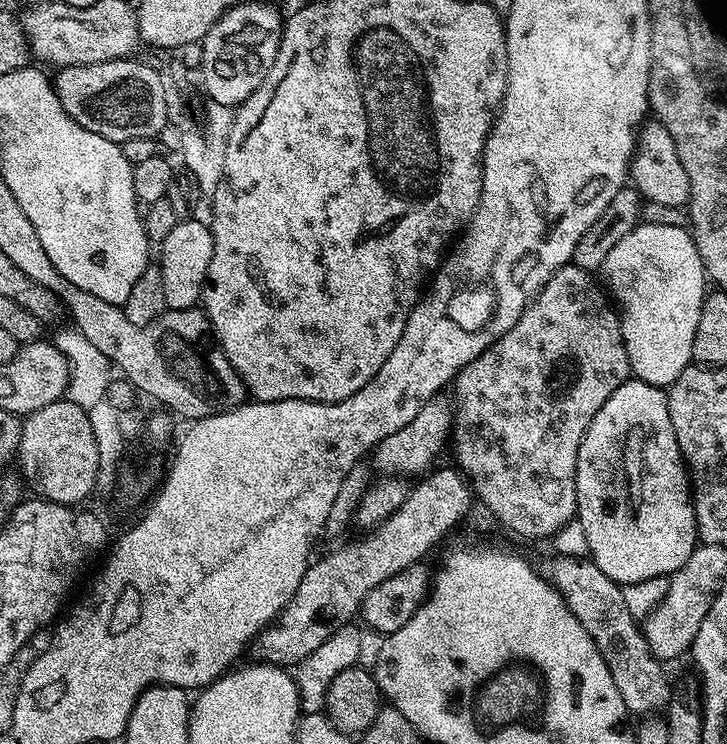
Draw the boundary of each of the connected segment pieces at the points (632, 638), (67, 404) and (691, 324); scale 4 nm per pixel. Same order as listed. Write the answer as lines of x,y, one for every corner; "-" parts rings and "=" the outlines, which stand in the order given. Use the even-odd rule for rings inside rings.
549,555
550,558
542,567
542,575
552,587
558,590
558,594
570,606
574,618
586,626
586,634
594,638
606,666
610,670
610,678
614,678
614,686
618,686
618,694
622,694
624,705
628,707
629,713
633,717
648,718
653,714
660,714
668,707
668,700
672,696
673,685
668,685
668,676
664,673
665,665
657,660
656,656
650,650
650,646
644,638
644,633
638,625
637,617
626,610
626,598
624,589
621,585
615,584
598,566
592,563
591,559
581,558
579,556
557,556
=
65,398
23,417
18,464
24,467
25,477
36,476
37,497
56,504
83,505
80,503
91,492
97,491
96,479
100,469
98,445
90,428
88,409
=
637,224
626,238
614,245
610,254
606,254
602,280
618,309
622,338
632,367
631,375
655,388
667,389
674,378
692,364
694,330
698,330
698,314
706,295
704,263
698,254
698,246
692,241
691,231
687,227

